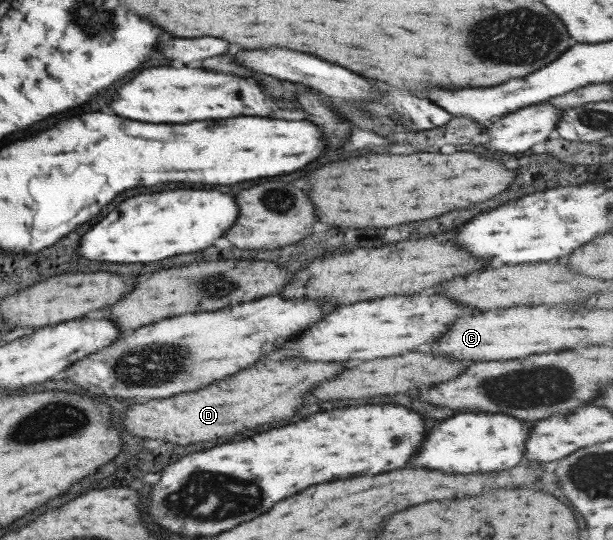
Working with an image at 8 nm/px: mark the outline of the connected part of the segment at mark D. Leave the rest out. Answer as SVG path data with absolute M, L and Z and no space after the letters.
M258 359L254 367L242 369L198 391L174 395L168 399L152 399L128 407L122 417L122 429L136 437L162 439L174 445L190 445L198 441L212 441L216 437L228 437L240 433L242 429L252 429L258 423L262 425L288 419L298 407L304 391L310 391L316 383L330 379L338 371L340 367L336 367L336 363Z

